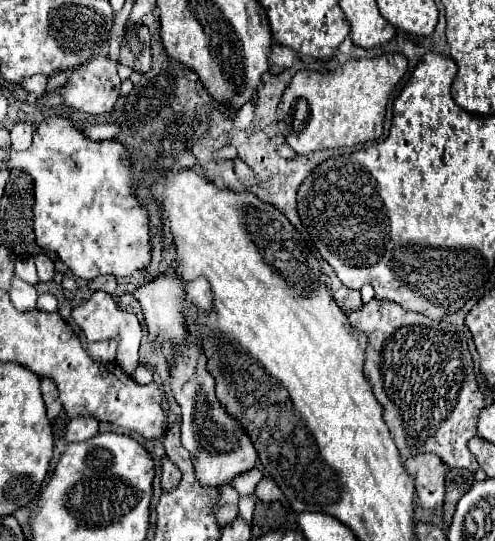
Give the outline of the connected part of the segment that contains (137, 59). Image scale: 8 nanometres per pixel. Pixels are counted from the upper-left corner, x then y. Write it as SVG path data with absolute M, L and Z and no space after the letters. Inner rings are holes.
M145 24L127 26L123 42L121 42L121 58L119 62L129 66L135 72L147 72L151 64L149 50L149 30Z

